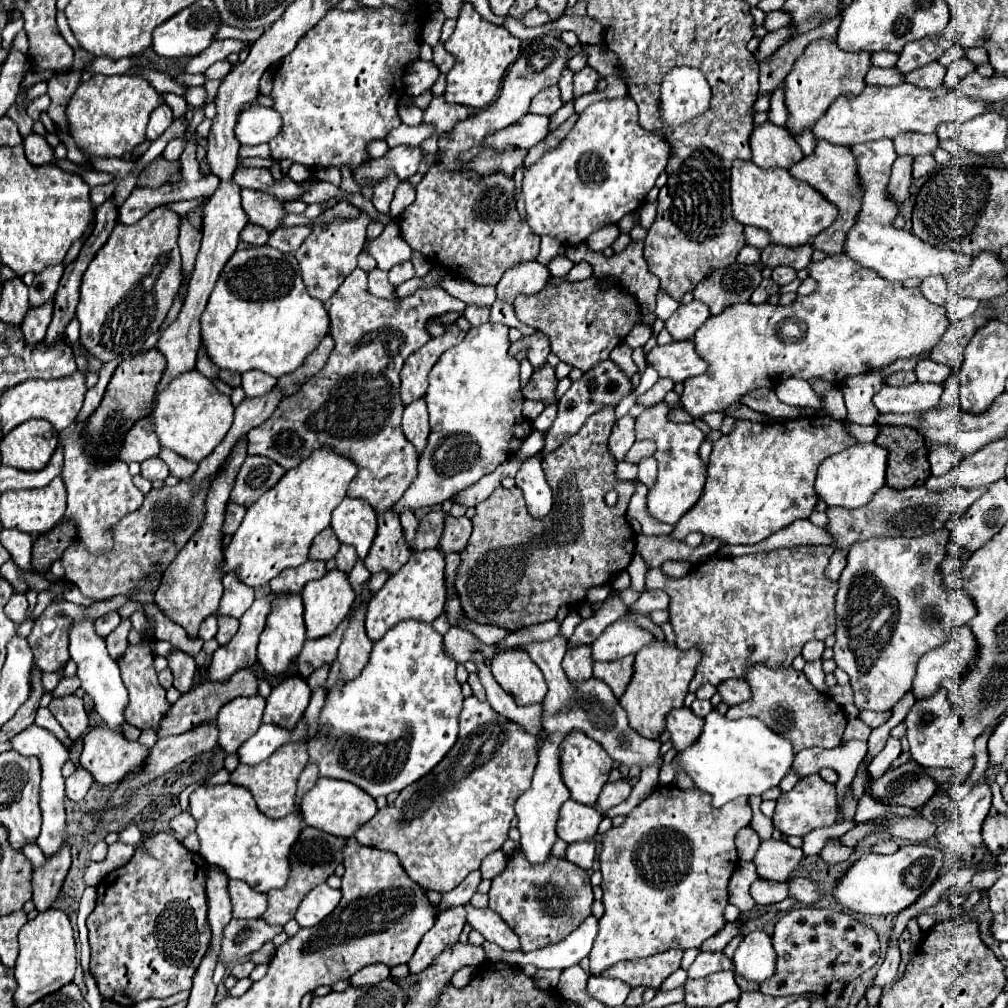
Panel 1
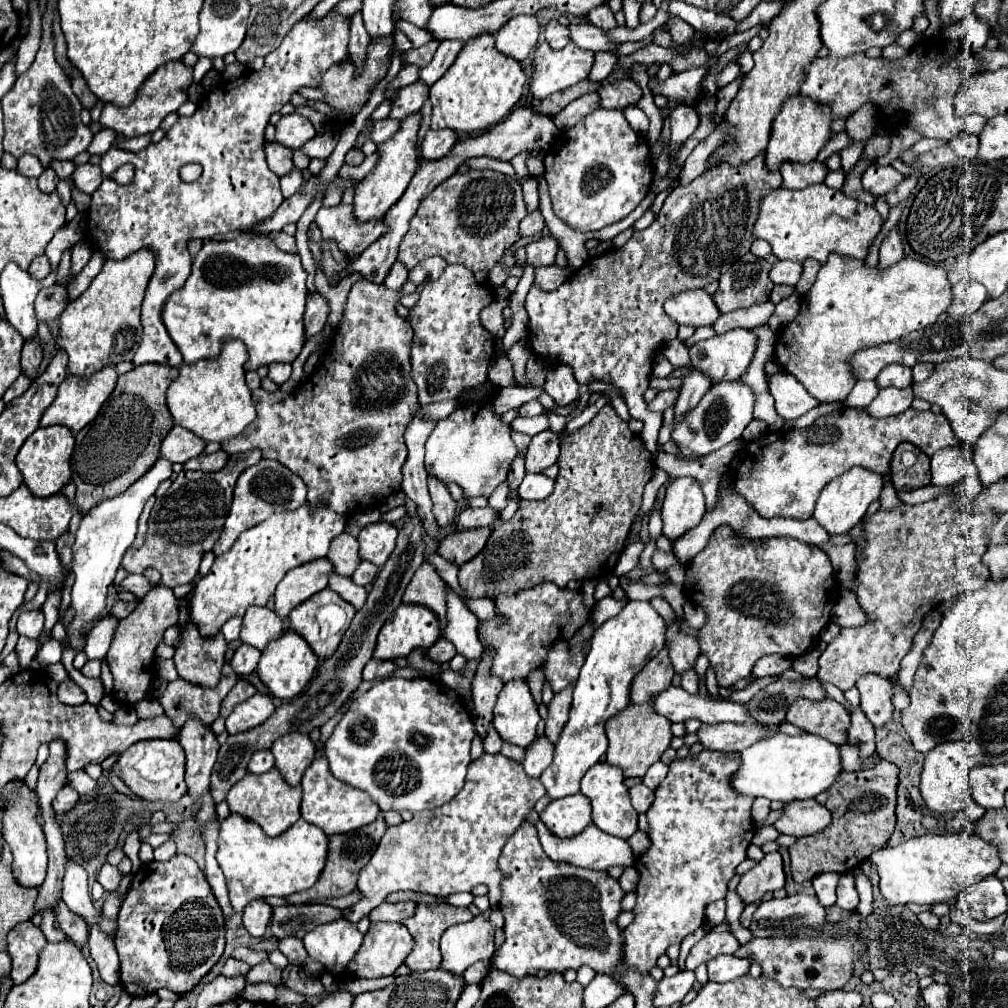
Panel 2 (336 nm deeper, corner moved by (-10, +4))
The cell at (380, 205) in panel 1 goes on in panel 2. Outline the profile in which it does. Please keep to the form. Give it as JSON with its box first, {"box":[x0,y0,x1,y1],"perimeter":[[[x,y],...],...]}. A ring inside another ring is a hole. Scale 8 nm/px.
{"box":[384,262,408,290],"perimeter":[[[394,262],[394,266],[392,266],[388,278],[384,280],[384,284],[386,284],[386,288],[390,288],[390,290],[400,290],[406,280],[408,280],[408,270],[406,270],[400,262]]]}

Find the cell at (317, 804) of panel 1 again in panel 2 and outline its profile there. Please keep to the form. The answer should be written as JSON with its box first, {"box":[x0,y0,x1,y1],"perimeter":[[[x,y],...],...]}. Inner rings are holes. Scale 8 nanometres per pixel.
{"box":[300,756,380,836],"perimeter":[[[324,756],[316,758],[304,772],[304,778],[300,782],[302,786],[302,818],[318,828],[322,828],[328,836],[330,834],[344,834],[344,832],[352,832],[358,830],[370,822],[376,820],[376,816],[380,814],[378,804],[364,792],[358,790],[350,784],[344,784],[340,780],[336,780],[328,768],[328,760]]]}

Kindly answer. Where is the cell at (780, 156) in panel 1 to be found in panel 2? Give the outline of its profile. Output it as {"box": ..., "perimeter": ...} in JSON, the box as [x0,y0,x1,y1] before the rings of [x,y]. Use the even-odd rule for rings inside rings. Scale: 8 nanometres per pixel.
{"box":[780,162,828,190],"perimeter":[[[810,162],[810,164],[782,164],[780,168],[780,174],[784,178],[784,188],[790,188],[790,190],[800,190],[800,188],[806,188],[810,184],[818,184],[818,182],[824,182],[826,174],[828,174],[828,168],[824,164],[818,164],[818,162]]]}

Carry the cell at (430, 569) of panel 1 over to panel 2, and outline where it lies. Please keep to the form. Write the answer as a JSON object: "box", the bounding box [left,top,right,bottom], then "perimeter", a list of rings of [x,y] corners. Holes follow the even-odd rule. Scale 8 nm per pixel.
{"box":[374,604,438,660],"perimeter":[[[400,604],[390,622],[382,626],[374,650],[376,660],[406,658],[412,650],[426,650],[438,640],[438,618],[428,608]]]}

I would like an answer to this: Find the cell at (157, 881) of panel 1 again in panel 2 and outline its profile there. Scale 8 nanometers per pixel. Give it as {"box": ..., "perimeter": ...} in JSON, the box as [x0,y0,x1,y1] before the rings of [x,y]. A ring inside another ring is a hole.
{"box":[116,854,224,996],"perimeter":[[[178,854],[168,862],[152,860],[140,866],[118,912],[116,950],[120,954],[120,986],[132,996],[150,994],[158,988],[184,994],[192,990],[218,962],[224,952],[224,916],[210,884],[190,856]]]}

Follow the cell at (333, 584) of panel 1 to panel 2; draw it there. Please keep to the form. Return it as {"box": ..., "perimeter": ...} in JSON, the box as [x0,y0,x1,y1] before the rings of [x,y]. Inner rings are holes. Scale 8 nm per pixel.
{"box":[288,588,356,660],"perimeter":[[[326,588],[290,612],[288,628],[292,632],[300,634],[310,644],[314,654],[324,660],[324,658],[330,658],[330,654],[334,654],[334,650],[338,648],[338,642],[342,638],[342,632],[349,627],[355,614],[356,610],[351,604],[344,602],[336,592]]]}

